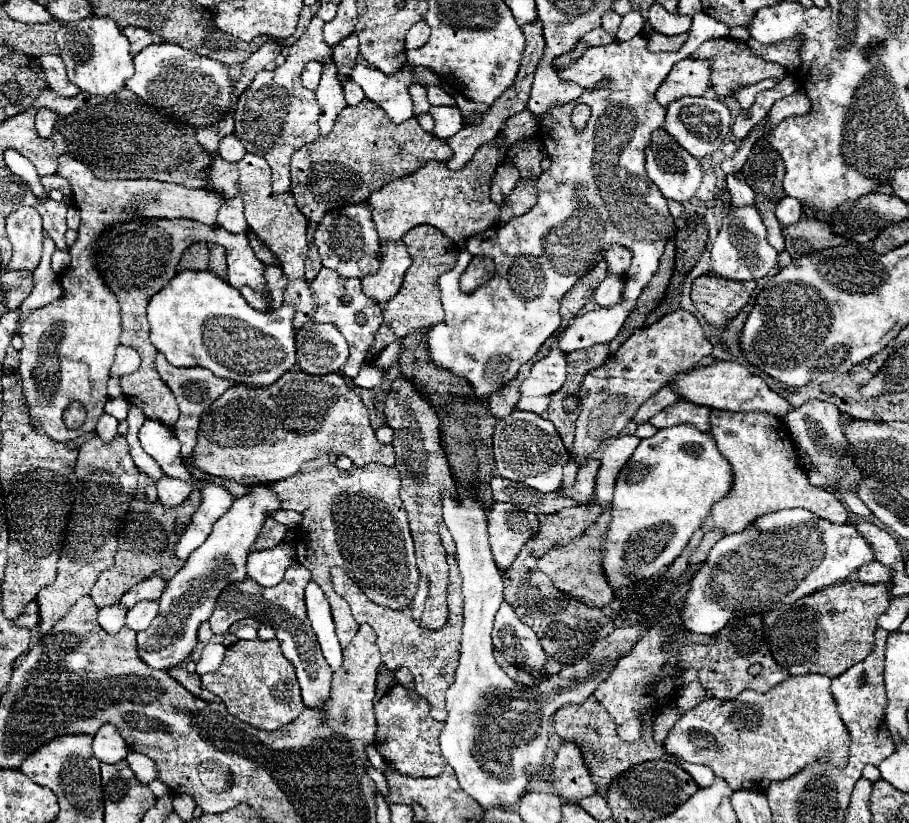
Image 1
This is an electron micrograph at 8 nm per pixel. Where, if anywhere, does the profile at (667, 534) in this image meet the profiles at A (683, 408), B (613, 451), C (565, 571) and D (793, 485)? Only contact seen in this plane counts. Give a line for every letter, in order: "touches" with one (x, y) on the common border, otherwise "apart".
A: touches (685, 423)
B: touches (622, 469)
C: touches (602, 551)
D: touches (732, 472)

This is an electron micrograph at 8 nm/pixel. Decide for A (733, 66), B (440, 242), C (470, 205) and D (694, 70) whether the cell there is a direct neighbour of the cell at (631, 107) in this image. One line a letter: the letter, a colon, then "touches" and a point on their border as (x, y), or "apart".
A: touches (708, 39)
B: touches (440, 293)
C: touches (483, 231)
D: touches (664, 79)

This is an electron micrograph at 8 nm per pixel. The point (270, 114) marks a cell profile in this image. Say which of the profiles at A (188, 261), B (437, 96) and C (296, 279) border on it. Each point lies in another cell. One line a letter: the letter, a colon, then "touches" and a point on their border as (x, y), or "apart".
A: apart
B: apart
C: touches (271, 172)

